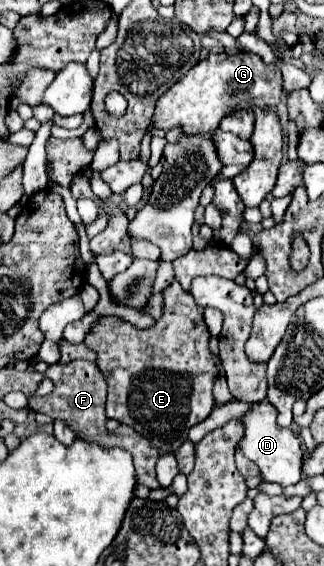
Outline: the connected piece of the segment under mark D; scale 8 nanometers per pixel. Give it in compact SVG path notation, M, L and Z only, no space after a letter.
M270 402L252 404L250 410L240 418L244 434L238 442L238 450L260 468L264 480L290 486L300 480L300 466L302 466L304 450L300 446L296 432L292 428L282 428L276 422L276 418L278 418L278 410L270 406Z

